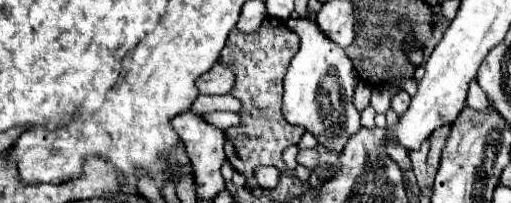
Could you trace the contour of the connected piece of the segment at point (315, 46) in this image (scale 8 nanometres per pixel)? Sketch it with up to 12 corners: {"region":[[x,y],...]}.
{"region":[[289,19],[301,47],[283,115],[341,151],[361,127],[359,75],[315,19]]}

